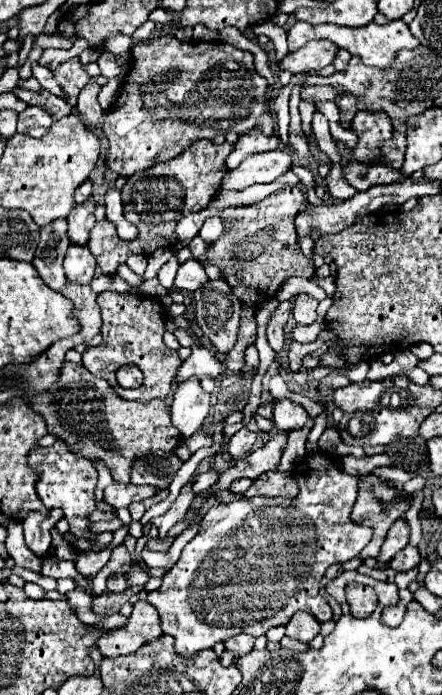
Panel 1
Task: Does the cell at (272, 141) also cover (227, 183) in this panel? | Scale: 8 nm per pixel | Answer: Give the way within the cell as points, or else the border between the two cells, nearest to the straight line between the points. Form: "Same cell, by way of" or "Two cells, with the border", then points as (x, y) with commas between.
Two cells, with the border (229, 171), (238, 168), (238, 166), (241, 163), (243, 163), (243, 161), (247, 159), (248, 156), (251, 156), (252, 154), (271, 152), (281, 147)

